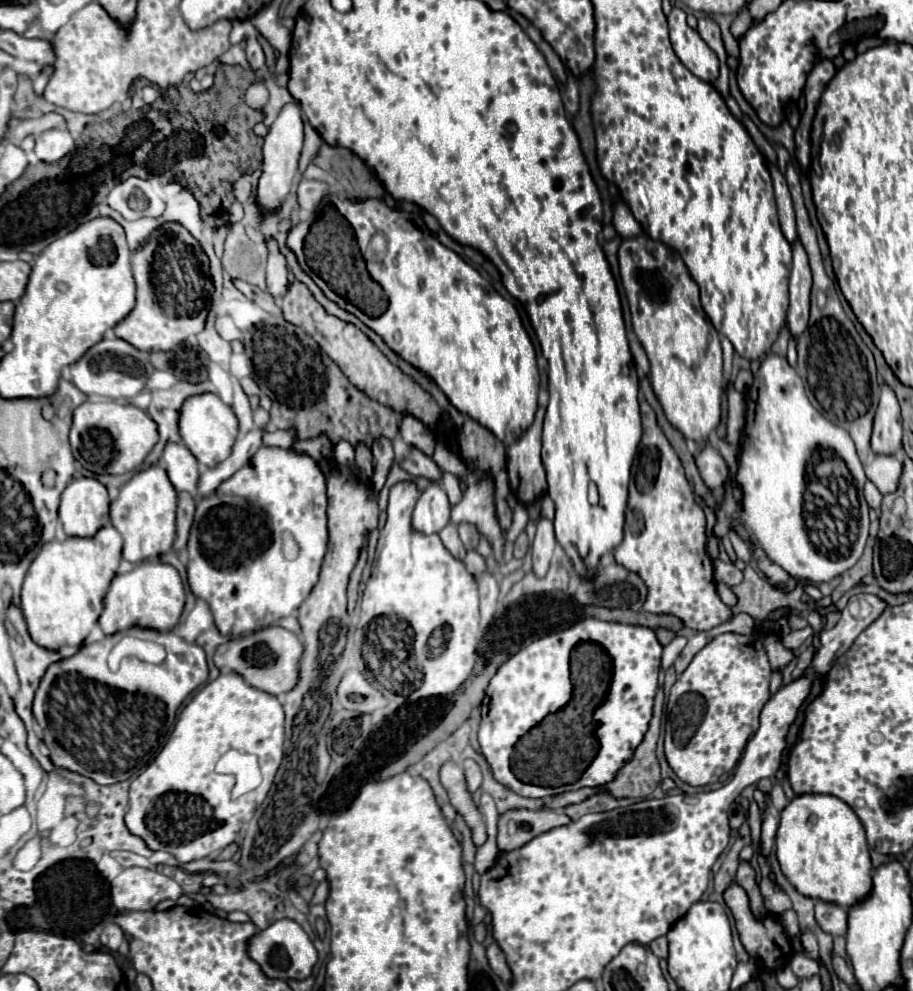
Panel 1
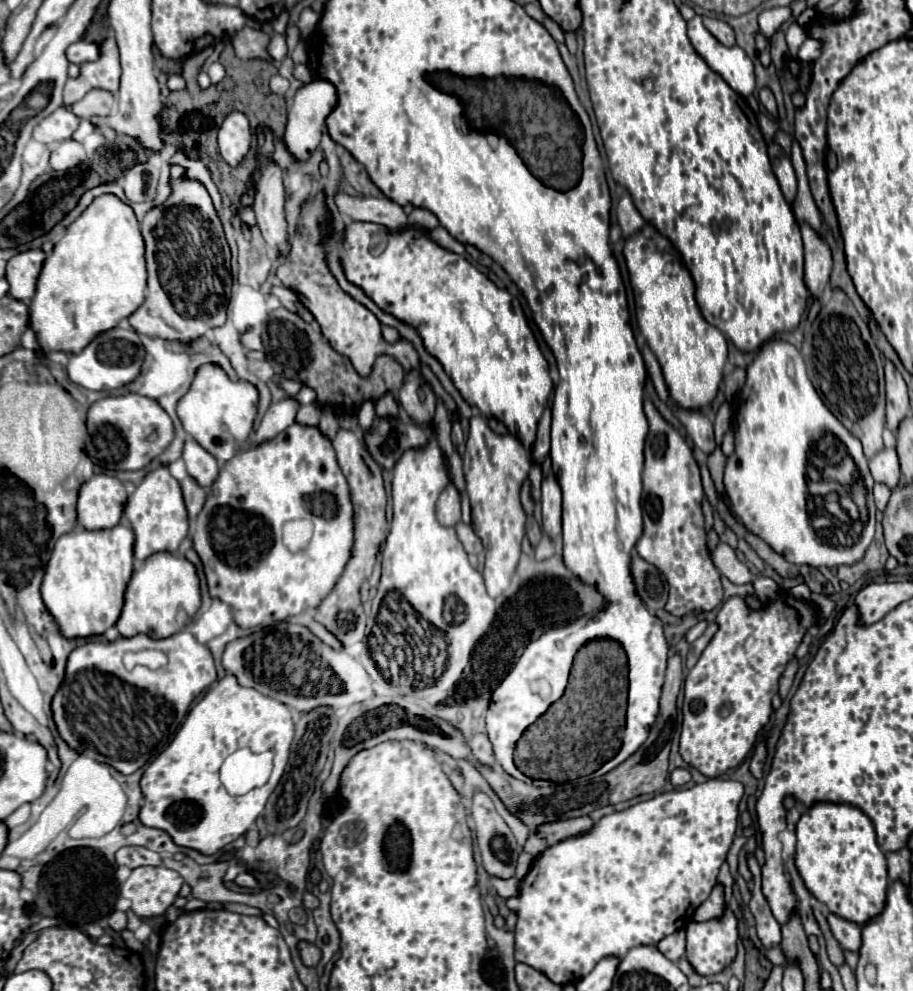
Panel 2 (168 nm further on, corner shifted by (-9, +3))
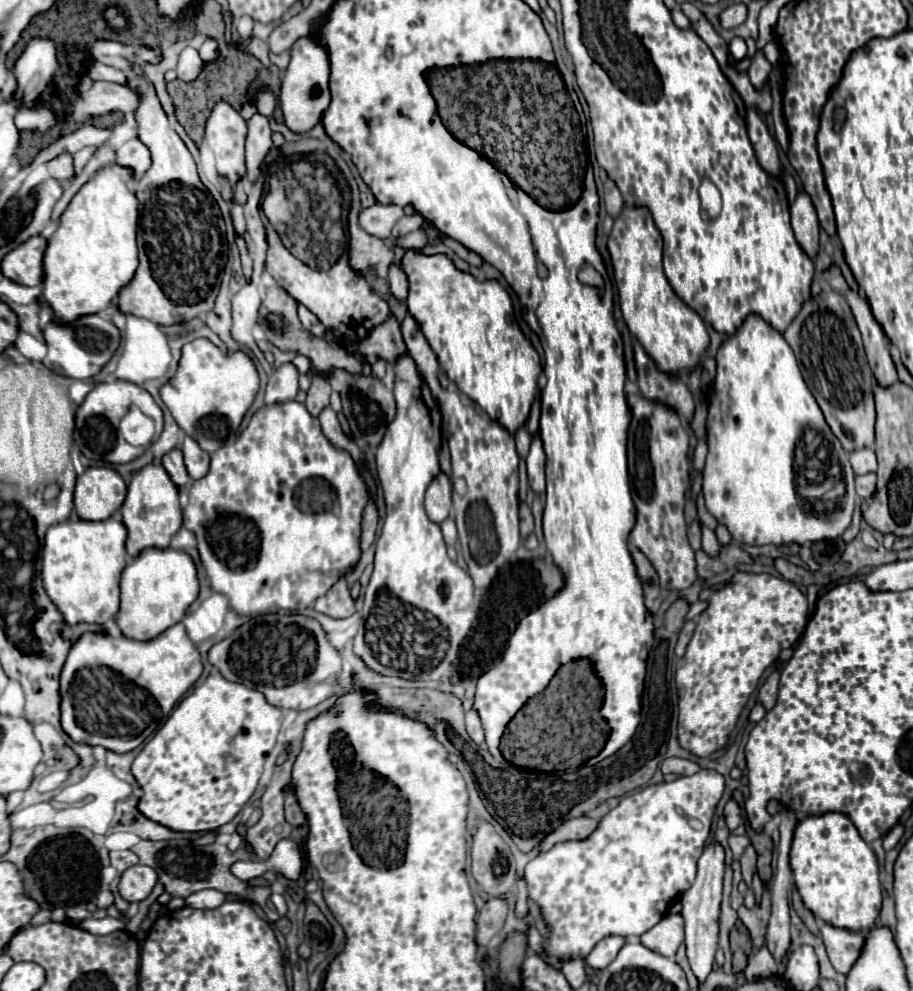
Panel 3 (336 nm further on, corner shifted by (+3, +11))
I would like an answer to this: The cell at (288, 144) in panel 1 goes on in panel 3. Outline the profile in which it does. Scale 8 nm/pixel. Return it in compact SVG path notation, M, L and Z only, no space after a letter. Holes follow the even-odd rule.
M300 37L290 49L290 65L282 79L280 107L284 113L286 125L294 133L308 133L324 115L330 105L330 59L326 47L316 43L312 37Z

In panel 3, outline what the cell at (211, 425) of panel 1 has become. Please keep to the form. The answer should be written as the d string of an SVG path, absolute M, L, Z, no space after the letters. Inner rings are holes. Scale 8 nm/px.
M194 339L182 347L178 371L160 387L160 397L174 421L206 453L218 451L236 439L236 431L260 387L254 361L244 351L228 353L208 339Z

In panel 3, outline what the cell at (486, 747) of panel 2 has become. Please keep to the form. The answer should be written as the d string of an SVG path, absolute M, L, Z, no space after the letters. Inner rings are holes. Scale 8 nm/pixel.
M470 709L466 713L466 729L468 729L468 735L472 737L474 743L482 743L484 741L484 731L482 731L482 723L480 723L480 717L474 709Z

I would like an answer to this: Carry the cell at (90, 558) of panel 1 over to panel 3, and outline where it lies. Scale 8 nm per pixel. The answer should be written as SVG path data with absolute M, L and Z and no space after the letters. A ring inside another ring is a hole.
M64 521L48 529L42 547L42 581L70 625L106 623L120 607L120 575L126 567L122 521Z

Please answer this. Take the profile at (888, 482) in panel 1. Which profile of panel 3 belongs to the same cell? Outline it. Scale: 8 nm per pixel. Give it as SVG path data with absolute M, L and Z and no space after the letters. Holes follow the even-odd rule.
M858 449L850 453L850 465L852 465L854 475L866 475L866 473L876 471L878 463L876 463L874 449Z

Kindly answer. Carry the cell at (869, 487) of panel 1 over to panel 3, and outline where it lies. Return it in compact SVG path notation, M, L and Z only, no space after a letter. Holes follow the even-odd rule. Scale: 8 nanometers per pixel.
M866 473L856 477L856 493L860 499L868 499L876 489L876 473Z

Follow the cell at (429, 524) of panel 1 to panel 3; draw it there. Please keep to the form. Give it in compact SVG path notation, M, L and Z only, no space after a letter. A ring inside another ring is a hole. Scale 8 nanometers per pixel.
M440 473L432 479L432 483L426 489L426 513L430 521L442 523L452 505L452 483L446 473Z

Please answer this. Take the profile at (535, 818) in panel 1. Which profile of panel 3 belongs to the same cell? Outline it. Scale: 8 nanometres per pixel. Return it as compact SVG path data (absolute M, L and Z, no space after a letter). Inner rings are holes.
M576 817L574 821L566 821L562 823L558 829L554 829L554 833L550 833L540 849L542 851L548 851L552 849L556 843L564 843L564 841L582 841L586 839L590 833L594 833L594 829L598 827L598 821L596 819L590 819L590 817Z

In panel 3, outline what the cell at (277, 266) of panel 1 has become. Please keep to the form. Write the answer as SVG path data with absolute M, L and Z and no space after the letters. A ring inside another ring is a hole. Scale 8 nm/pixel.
M254 113L248 119L248 137L246 137L246 169L248 181L254 183L260 173L260 165L272 147L272 129L268 117Z

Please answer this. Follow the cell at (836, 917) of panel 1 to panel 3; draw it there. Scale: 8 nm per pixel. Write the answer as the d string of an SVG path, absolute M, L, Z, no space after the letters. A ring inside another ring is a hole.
M820 923L820 933L822 933L824 945L826 945L828 957L832 961L832 967L838 973L848 975L848 971L852 969L852 965L856 963L856 959L862 953L864 935L852 933L846 929L838 929L828 923Z

